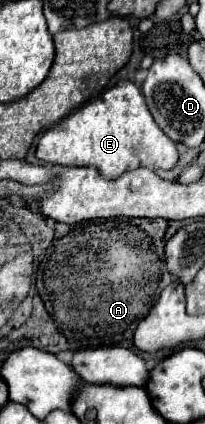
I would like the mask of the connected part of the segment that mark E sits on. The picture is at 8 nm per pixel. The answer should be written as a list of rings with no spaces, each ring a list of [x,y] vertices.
[[[120,80],[102,96],[90,100],[62,118],[56,126],[48,128],[36,146],[36,158],[60,166],[94,166],[102,176],[118,178],[122,172],[138,166],[170,170],[178,160],[178,150],[154,124],[140,88],[130,80]]]

